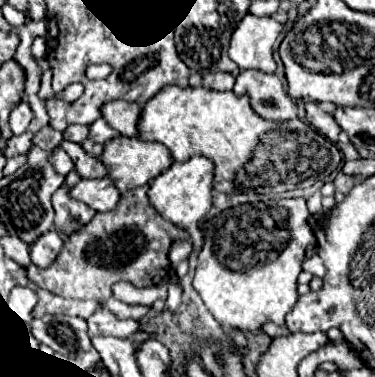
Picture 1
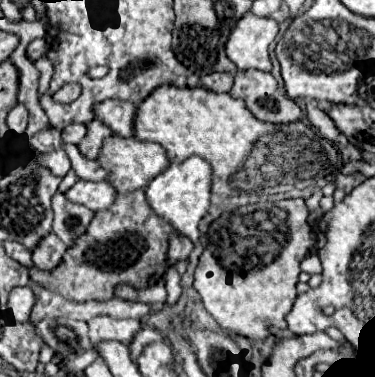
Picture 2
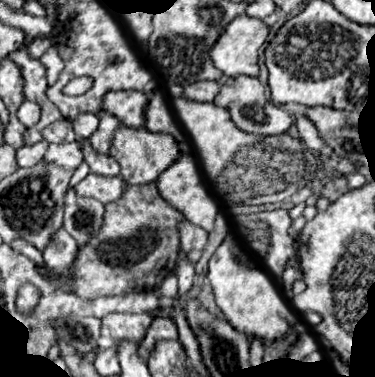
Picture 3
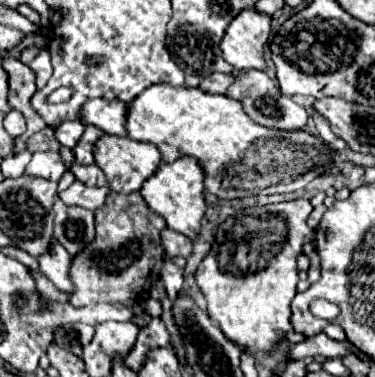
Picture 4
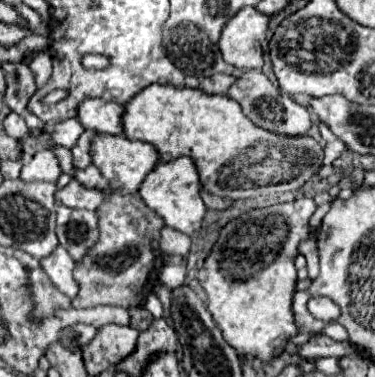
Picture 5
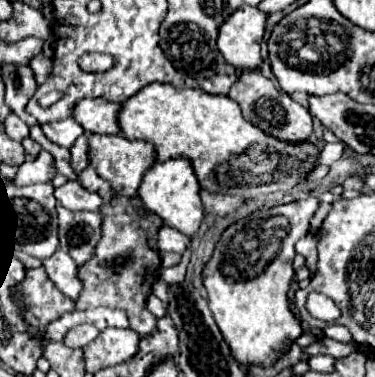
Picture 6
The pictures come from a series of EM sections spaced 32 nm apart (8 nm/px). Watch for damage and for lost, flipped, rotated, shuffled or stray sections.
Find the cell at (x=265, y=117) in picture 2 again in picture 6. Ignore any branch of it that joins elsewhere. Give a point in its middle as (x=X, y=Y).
(x=273, y=112)

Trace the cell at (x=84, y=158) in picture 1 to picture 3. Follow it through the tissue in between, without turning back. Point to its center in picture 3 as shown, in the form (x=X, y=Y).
(x=104, y=165)

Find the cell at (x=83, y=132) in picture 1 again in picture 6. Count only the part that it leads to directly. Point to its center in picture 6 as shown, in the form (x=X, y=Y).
(x=63, y=134)

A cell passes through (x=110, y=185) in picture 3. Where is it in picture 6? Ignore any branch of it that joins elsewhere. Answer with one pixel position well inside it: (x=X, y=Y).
(x=73, y=195)

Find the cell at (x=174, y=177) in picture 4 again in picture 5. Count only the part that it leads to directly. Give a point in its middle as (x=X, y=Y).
(x=173, y=190)

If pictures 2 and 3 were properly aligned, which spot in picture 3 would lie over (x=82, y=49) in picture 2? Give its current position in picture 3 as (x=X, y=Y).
(x=98, y=40)

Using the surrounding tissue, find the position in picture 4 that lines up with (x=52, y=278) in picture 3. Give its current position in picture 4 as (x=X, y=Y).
(x=44, y=283)

